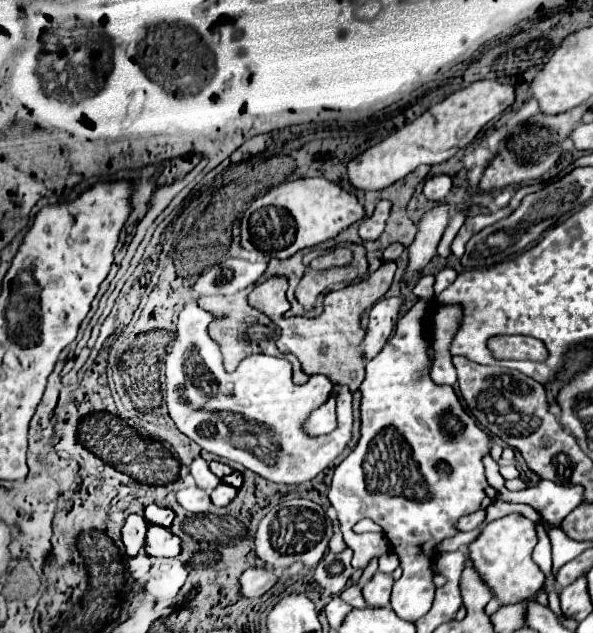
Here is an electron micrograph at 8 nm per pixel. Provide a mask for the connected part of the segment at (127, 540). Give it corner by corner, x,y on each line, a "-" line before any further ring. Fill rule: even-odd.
132,513
126,519
126,525
122,527
122,541
126,545
126,555
134,557
142,547
148,531
148,521
144,519
142,513

